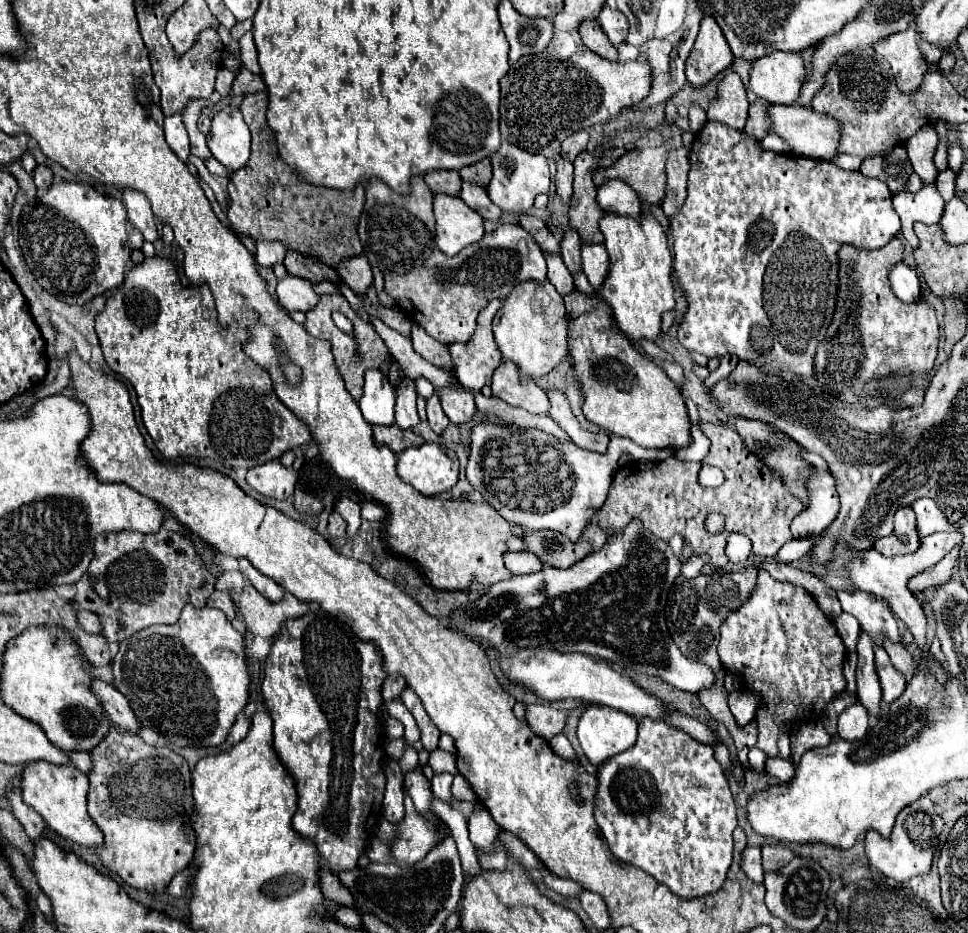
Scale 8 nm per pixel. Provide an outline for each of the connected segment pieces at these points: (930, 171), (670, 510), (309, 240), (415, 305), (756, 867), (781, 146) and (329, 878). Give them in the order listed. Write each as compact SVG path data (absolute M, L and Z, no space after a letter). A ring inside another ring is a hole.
M932 125L920 127L916 135L906 143L906 151L914 173L920 177L922 185L935 182L938 170L934 165L934 154L938 145L938 135Z
M702 423L704 435L712 441L710 453L702 463L682 463L674 457L660 463L642 463L632 461L620 467L614 475L614 481L608 491L608 499L598 513L598 523L610 535L612 531L622 529L634 517L642 519L644 529L652 531L656 537L668 541L670 535L680 533L686 543L692 545L696 555L710 553L710 563L724 567L728 557L724 553L726 537L732 531L744 533L752 539L752 553L772 557L778 549L792 539L790 521L802 511L802 503L790 495L786 485L776 479L770 469L752 455L742 443L740 435L726 425ZM704 465L714 465L722 469L724 483L720 487L708 489L700 487L698 471ZM710 513L724 517L724 529L716 535L708 533L704 521Z
M264 91L244 95L240 111L244 115L246 125L252 131L252 155L250 155L250 161L248 161L246 167L242 167L240 171L230 175L230 183L228 183L228 195L230 195L228 219L230 219L232 229L236 233L246 235L246 237L254 237L256 241L258 239L282 241L288 249L296 249L302 255L310 255L316 261L322 261L330 267L336 267L346 257L360 255L362 245L360 245L356 227L358 227L358 217L362 213L362 207L364 207L364 185L358 183L358 187L350 189L350 191L318 187L318 185L312 185L312 183L300 179L298 173L288 163L282 163L282 159L278 155L274 133L270 133L270 127L266 123L268 95Z
M498 225L496 231L484 233L478 243L466 247L458 255L446 255L438 249L422 267L414 267L404 275L386 273L384 291L398 301L408 319L414 317L430 337L440 343L466 343L476 329L476 317L490 299L506 299L522 281L546 281L546 261L534 237L520 225Z
M746 847L744 851L744 873L754 881L754 883L762 883L764 881L764 871L762 871L762 855L760 855L760 847Z
M770 133L768 137L764 137L762 145L764 145L764 149L776 151L776 153L790 153L790 147L786 147L786 141L778 139L774 133Z
M320 871L320 887L322 893L328 901L336 901L338 905L346 905L346 907L354 907L354 897L350 897L350 893L346 891L346 887L342 887L340 879L330 873L330 871Z

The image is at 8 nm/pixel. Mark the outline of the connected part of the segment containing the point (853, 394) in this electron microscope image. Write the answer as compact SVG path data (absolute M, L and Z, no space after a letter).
M898 237L890 239L880 249L874 251L860 251L854 247L842 247L840 249L840 289L838 289L838 301L836 301L836 313L834 321L828 329L828 337L818 345L818 353L814 359L816 365L816 379L818 385L834 399L844 401L848 405L860 405L860 399L866 397L868 383L874 377L884 377L894 371L898 373L914 373L914 385L910 391L902 393L900 399L896 399L896 407L914 407L922 403L924 389L928 381L922 377L924 371L930 371L936 359L936 349L938 349L938 321L934 315L934 307L922 299L914 303L902 303L888 281L890 267L894 263L902 261L904 245Z

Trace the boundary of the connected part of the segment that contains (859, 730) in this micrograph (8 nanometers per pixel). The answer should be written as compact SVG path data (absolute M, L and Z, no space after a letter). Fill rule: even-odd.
M854 703L838 717L838 739L846 741L862 739L868 731L868 725L870 725L870 713L866 711L866 707L862 707L862 703Z

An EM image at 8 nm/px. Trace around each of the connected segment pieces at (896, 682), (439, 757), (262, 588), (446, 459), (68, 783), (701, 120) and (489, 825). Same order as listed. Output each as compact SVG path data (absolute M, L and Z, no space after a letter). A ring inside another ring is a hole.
M874 645L874 653L876 653L876 671L882 685L882 697L886 703L892 703L904 693L906 679L900 671L894 671L894 665L890 663L890 657L886 655L882 645Z
M436 749L430 753L430 761L428 765L432 767L434 773L452 773L456 775L458 773L458 767L456 767L456 755L454 753L448 753L448 751L442 751L442 749Z
M240 561L240 569L242 569L242 573L246 575L246 579L248 579L266 599L278 601L278 599L284 595L282 585L278 585L276 581L272 581L272 579L266 577L266 575L260 575L260 571L256 571L256 569L252 567L252 563Z
M424 443L422 447L404 449L398 455L398 475L422 495L438 495L442 491L450 491L458 483L458 459L450 457L444 445Z
M36 761L30 763L22 773L22 799L26 805L30 805L36 813L42 815L50 829L82 847L98 847L102 845L102 831L88 817L86 809L88 787L90 787L88 777L80 773L80 769L76 769L74 765L56 767L44 761Z
M698 105L696 111L688 111L688 121L690 121L690 129L694 133L698 133L702 129L702 125L706 123L706 111Z
M479 803L474 804L474 809L468 821L469 838L478 851L492 853L496 849L496 833L499 826L492 819L488 811Z

